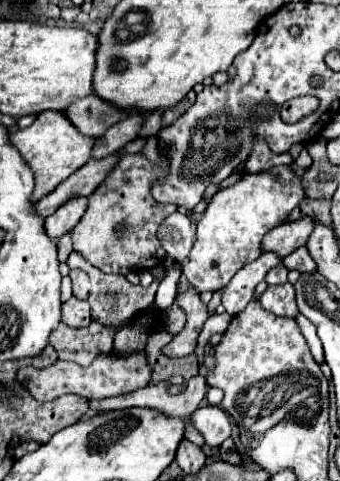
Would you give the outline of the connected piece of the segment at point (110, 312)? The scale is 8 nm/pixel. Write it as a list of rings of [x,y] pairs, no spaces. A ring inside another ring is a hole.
[[[70,254],[68,258],[68,266],[74,270],[84,270],[88,276],[90,276],[90,282],[92,282],[92,290],[90,290],[90,296],[88,296],[88,304],[92,308],[92,320],[100,320],[102,324],[108,324],[110,328],[120,328],[124,326],[128,320],[132,320],[136,314],[140,314],[142,310],[146,310],[152,302],[154,302],[154,296],[156,296],[156,290],[158,290],[158,280],[154,280],[148,288],[142,288],[140,284],[134,286],[130,284],[124,276],[116,276],[116,274],[106,274],[102,270],[98,270],[96,266],[88,264],[80,254]]]

